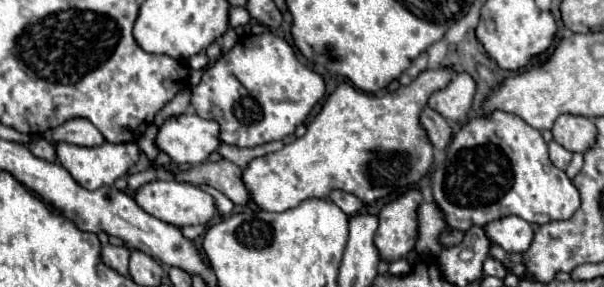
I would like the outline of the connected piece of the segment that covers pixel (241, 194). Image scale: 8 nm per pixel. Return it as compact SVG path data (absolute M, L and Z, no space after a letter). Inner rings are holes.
M227 160L203 162L185 172L179 172L175 180L189 182L195 186L201 186L201 184L213 186L219 192L223 192L233 204L245 204L249 200L249 194L241 182L241 168L237 168Z

